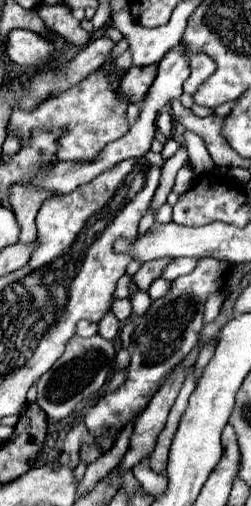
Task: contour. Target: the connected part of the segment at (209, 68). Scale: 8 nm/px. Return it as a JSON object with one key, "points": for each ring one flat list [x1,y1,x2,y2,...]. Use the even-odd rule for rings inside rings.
{"points":[[191,54,189,56,189,64,191,64,191,76,185,82,183,90,187,94,195,94,197,88,215,72,215,60,209,58,207,54]]}

